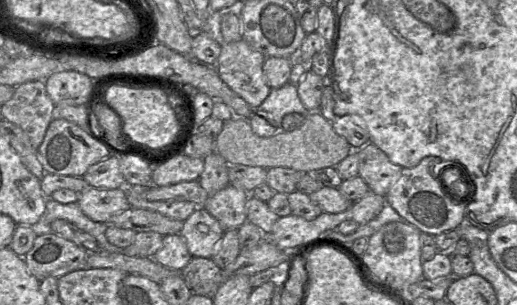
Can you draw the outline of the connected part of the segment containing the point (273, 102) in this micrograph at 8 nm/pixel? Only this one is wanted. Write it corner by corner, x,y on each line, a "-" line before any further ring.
291,82
280,88
272,88
260,107
273,118
273,123
281,128
283,117
288,113
307,115
309,112
301,102
297,86

